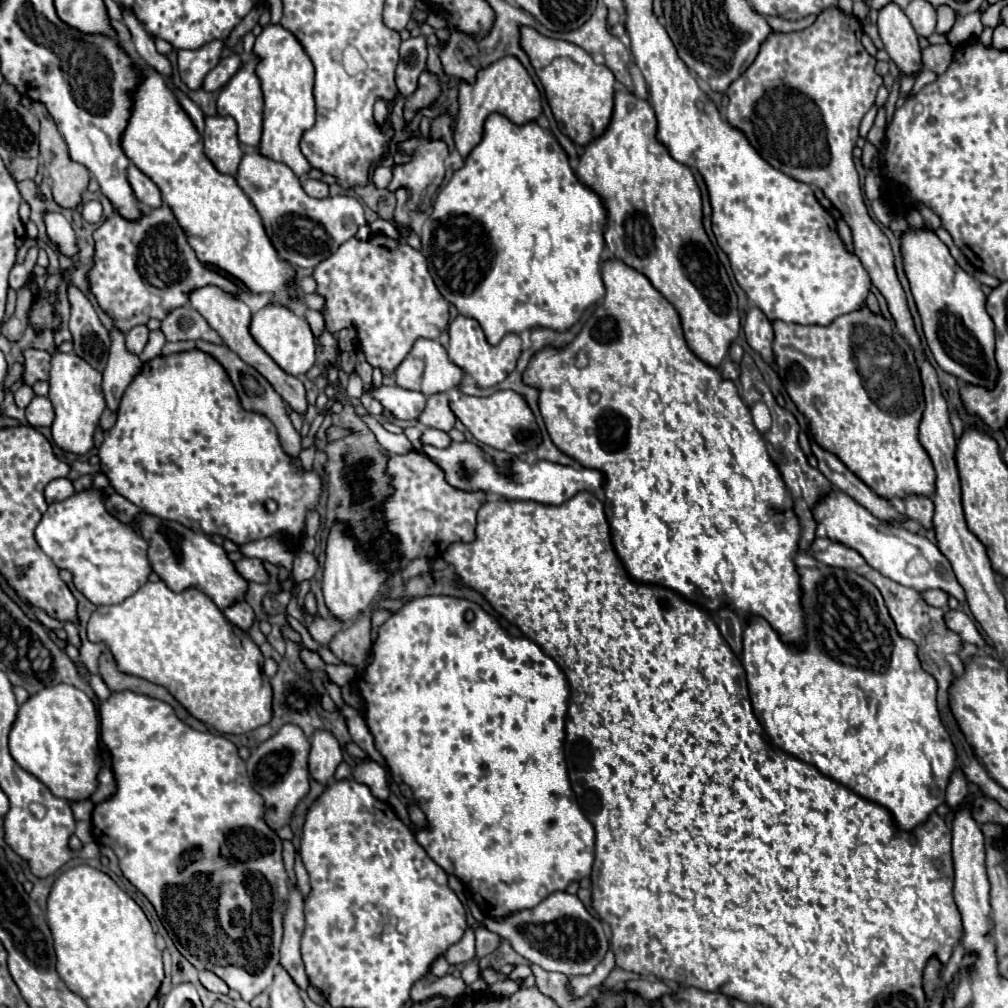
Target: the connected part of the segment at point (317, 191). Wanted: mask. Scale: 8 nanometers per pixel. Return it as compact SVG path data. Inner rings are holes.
M306 179L306 181L302 183L302 187L304 187L304 191L306 191L310 197L314 197L314 199L324 199L324 197L328 197L328 185L322 183L322 181Z

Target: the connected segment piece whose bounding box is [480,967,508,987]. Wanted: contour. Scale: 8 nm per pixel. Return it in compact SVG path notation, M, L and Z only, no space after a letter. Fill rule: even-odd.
M492 967L482 969L482 971L480 971L480 977L486 981L486 985L488 985L488 987L490 987L490 985L494 985L496 981L506 981L508 979L506 975L498 973L498 971L496 971L496 969L492 969Z

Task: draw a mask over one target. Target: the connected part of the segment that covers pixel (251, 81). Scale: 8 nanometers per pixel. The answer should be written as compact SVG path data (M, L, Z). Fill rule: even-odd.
M250 59L220 91L218 115L230 115L238 123L238 139L246 147L258 147L262 137L262 91L254 73L256 59Z

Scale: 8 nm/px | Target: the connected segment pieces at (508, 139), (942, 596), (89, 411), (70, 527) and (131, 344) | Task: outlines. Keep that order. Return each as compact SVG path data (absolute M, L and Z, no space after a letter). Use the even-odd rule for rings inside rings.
M492 113L484 123L482 141L470 151L470 155L464 161L464 167L454 171L452 179L442 187L442 191L434 201L430 219L422 227L422 255L428 261L428 271L438 291L442 293L442 297L454 303L460 315L476 319L486 333L488 343L498 345L506 333L522 333L524 329L530 329L530 327L550 327L556 331L566 331L580 319L586 307L590 307L592 303L604 297L604 283L600 275L600 253L604 247L604 221L606 221L606 213L600 197L578 181L574 171L570 169L564 149L548 129L542 129L536 121L516 125L500 113Z
M928 589L928 591L922 591L920 595L932 607L942 607L944 609L948 605L948 593L944 593L942 589Z
M56 353L50 363L50 393L48 399L54 405L56 419L52 423L52 439L54 443L74 455L84 455L92 449L92 437L98 427L100 415L106 409L104 395L100 389L102 373L92 369L84 359L74 353Z
M92 489L48 505L48 511L36 527L36 541L60 569L68 569L74 575L76 589L94 605L122 603L152 573L146 557L148 543L132 527L108 515L100 495Z
M138 325L136 329L130 329L126 333L126 349L134 355L142 353L146 341L148 341L148 327L146 325Z

